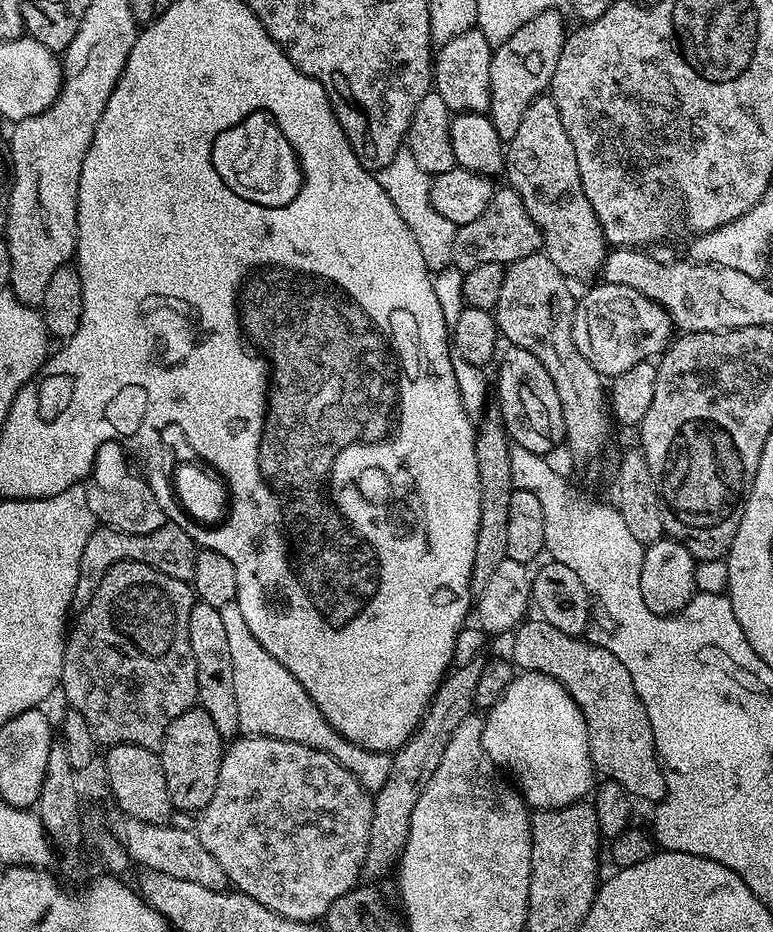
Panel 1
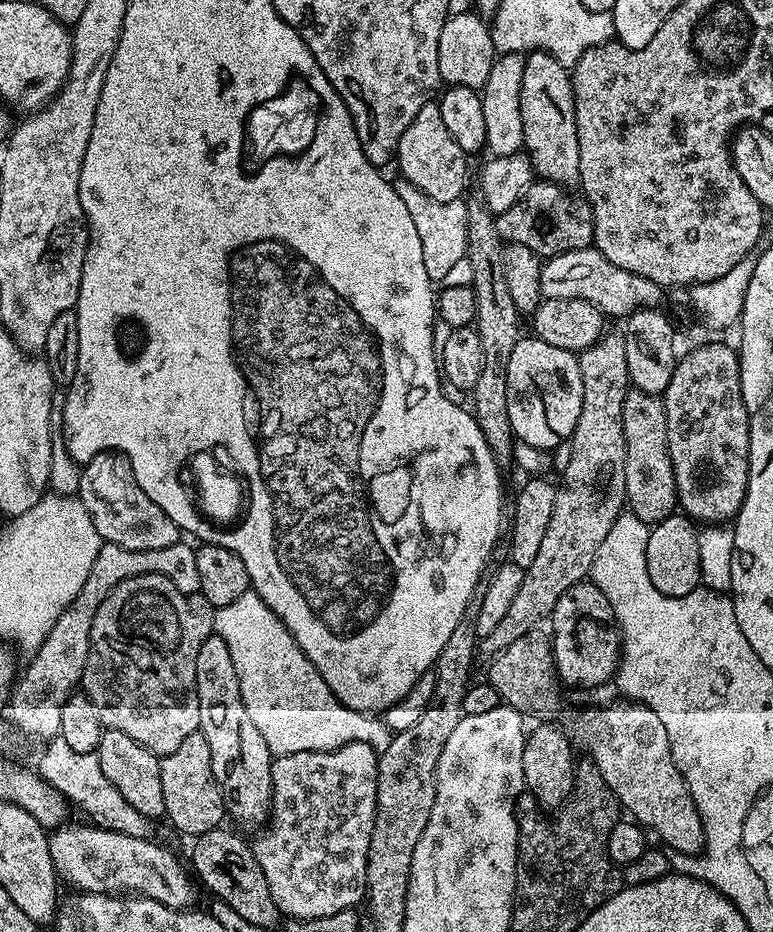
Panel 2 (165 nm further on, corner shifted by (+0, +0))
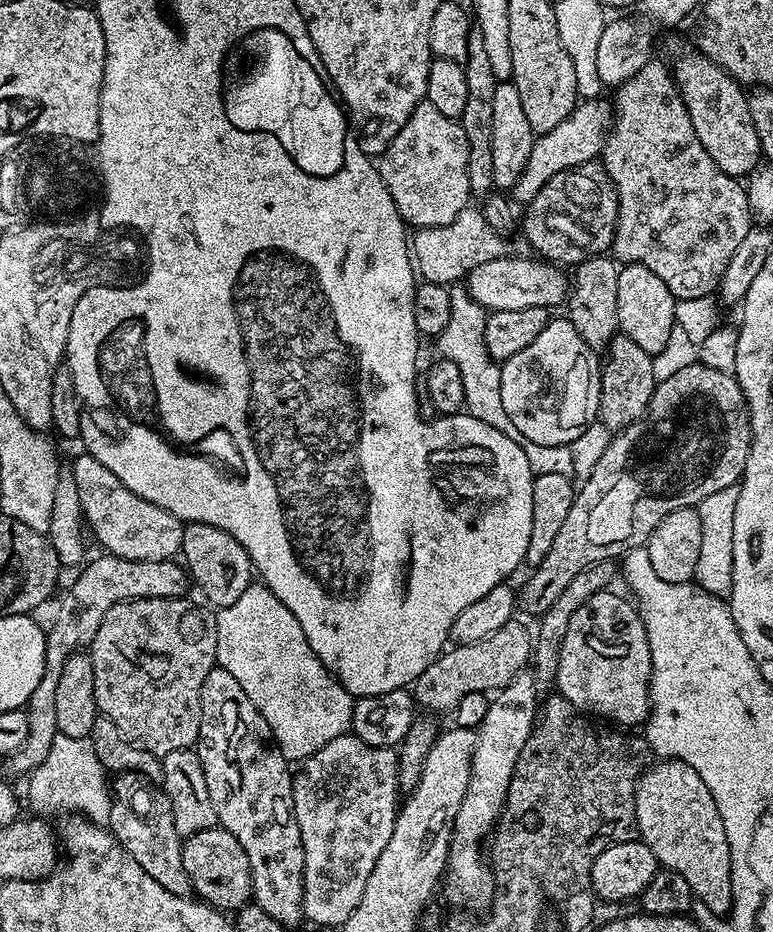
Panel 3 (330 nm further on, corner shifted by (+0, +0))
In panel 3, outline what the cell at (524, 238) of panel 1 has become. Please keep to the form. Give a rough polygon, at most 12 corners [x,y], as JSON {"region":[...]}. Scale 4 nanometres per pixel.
{"region":[[588,170],[554,174],[523,209],[537,257],[605,255],[620,199]]}

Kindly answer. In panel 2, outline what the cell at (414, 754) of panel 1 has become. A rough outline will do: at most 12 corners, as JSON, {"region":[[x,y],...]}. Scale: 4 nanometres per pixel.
{"region":[[619,331],[579,353],[582,414],[554,514],[502,622],[498,655],[537,631],[625,511]]}

